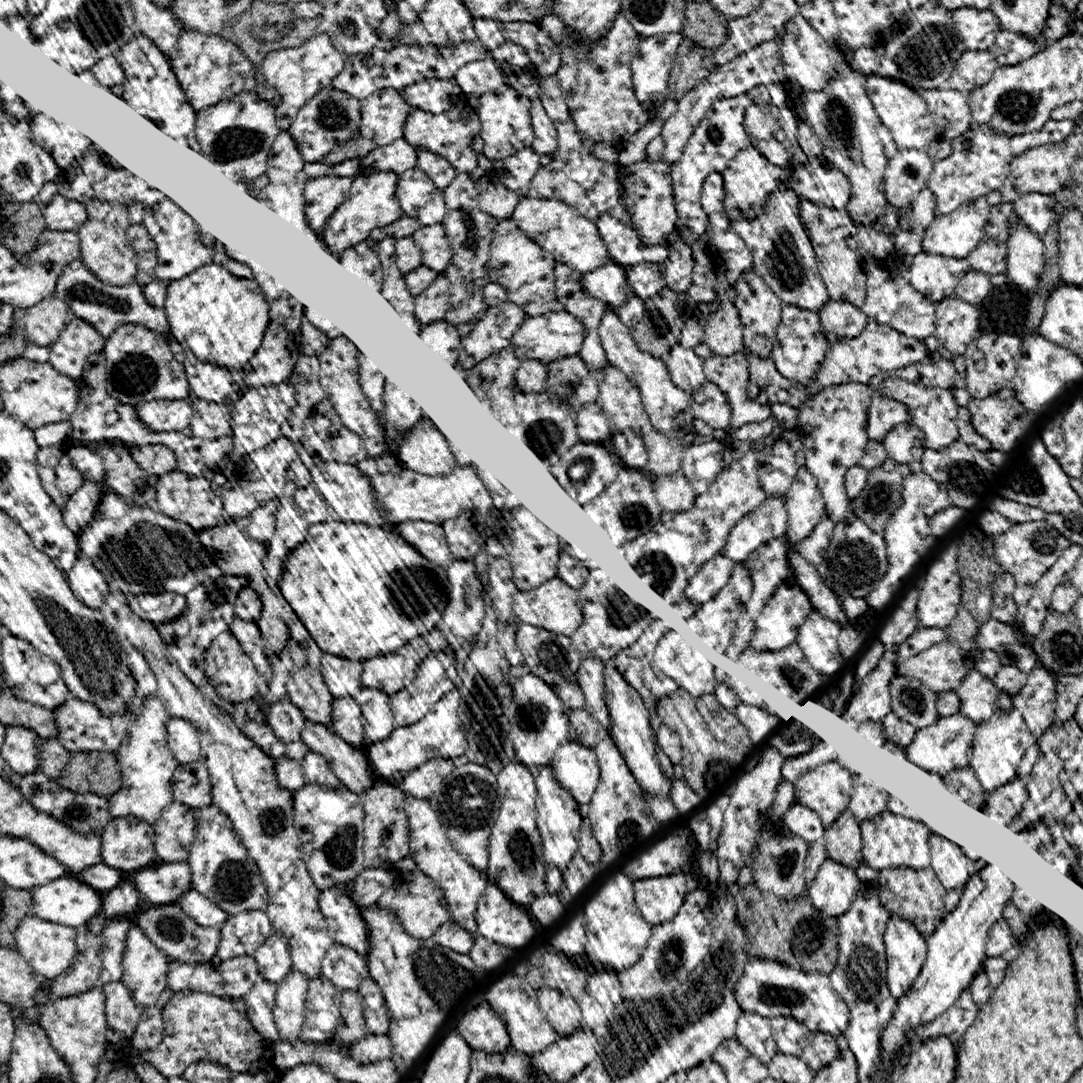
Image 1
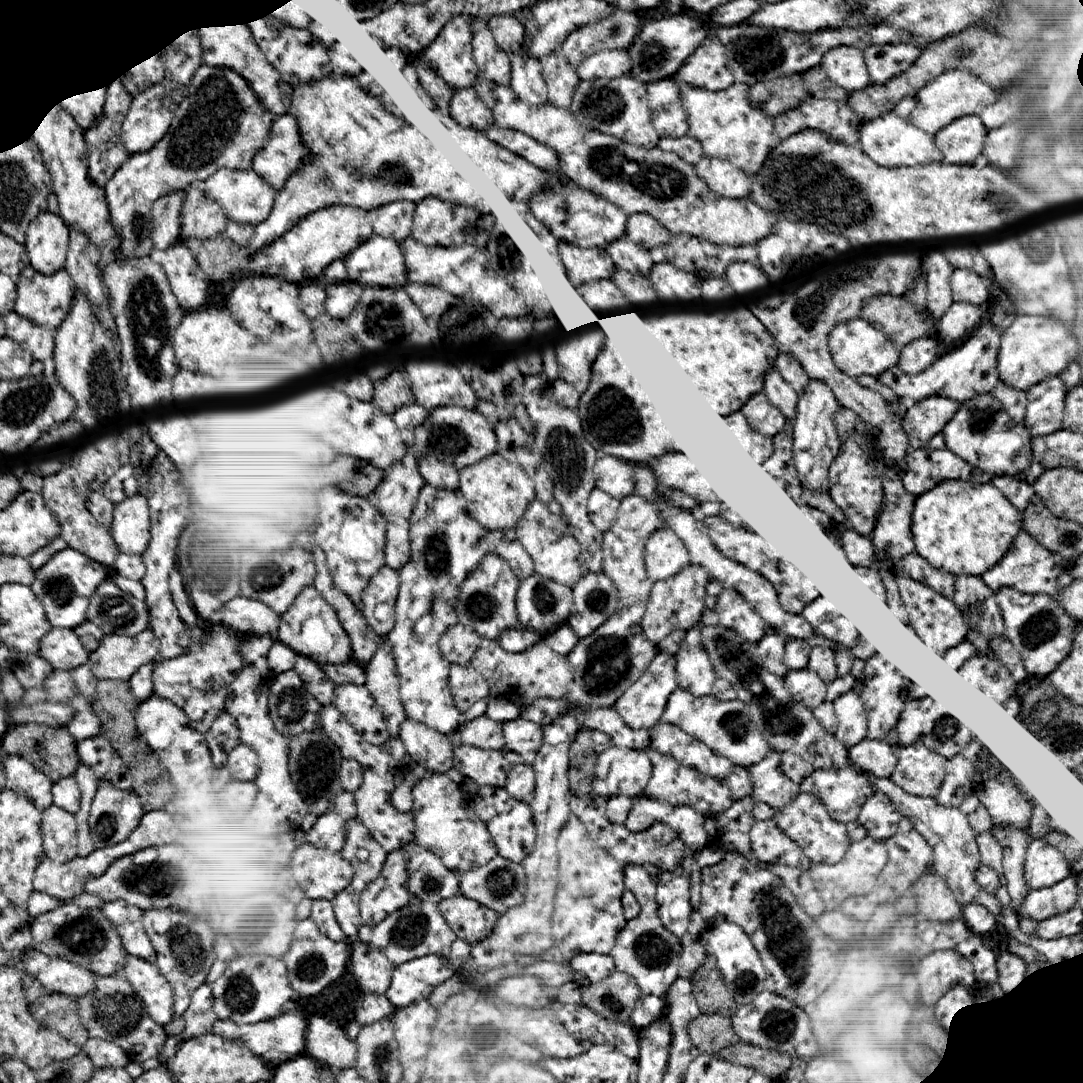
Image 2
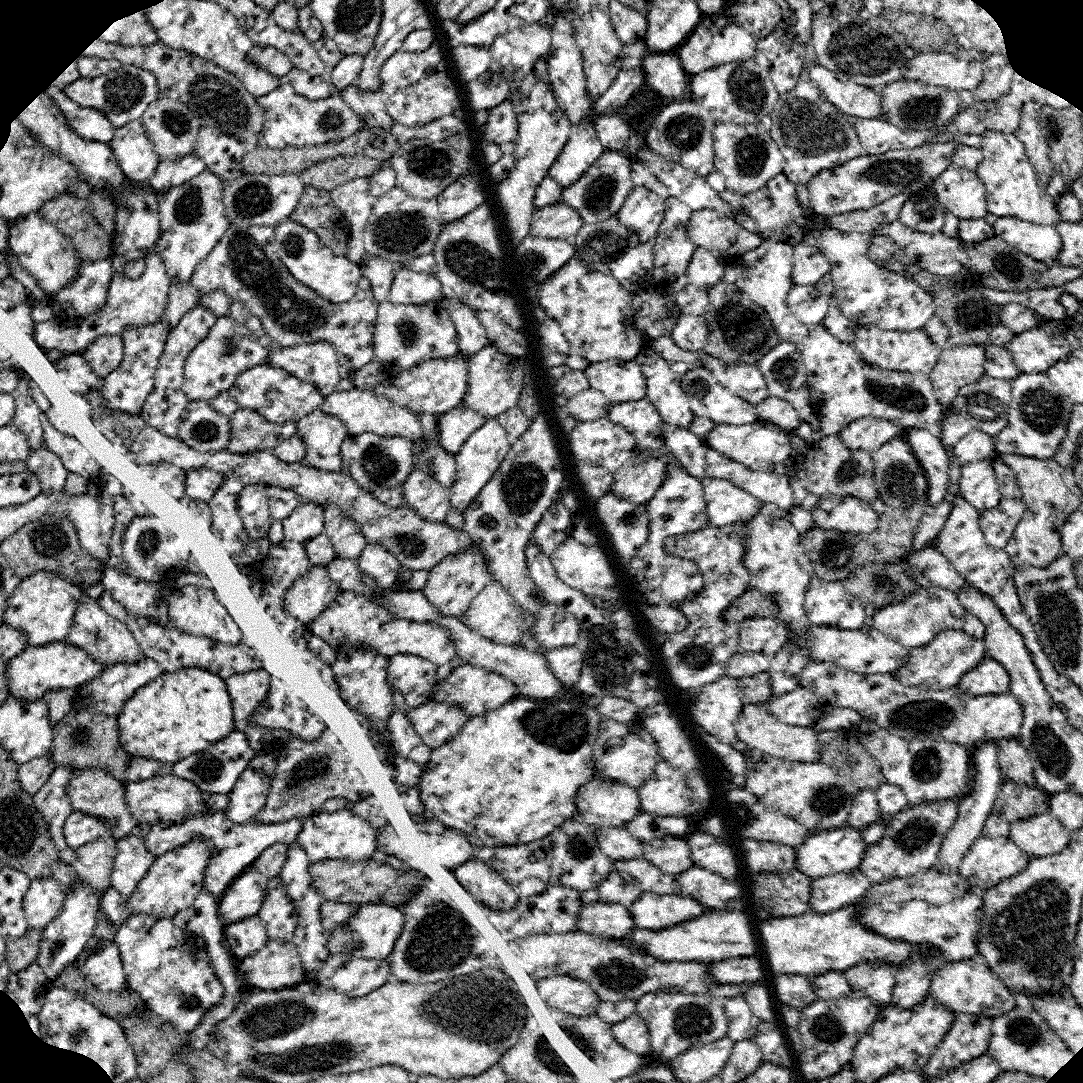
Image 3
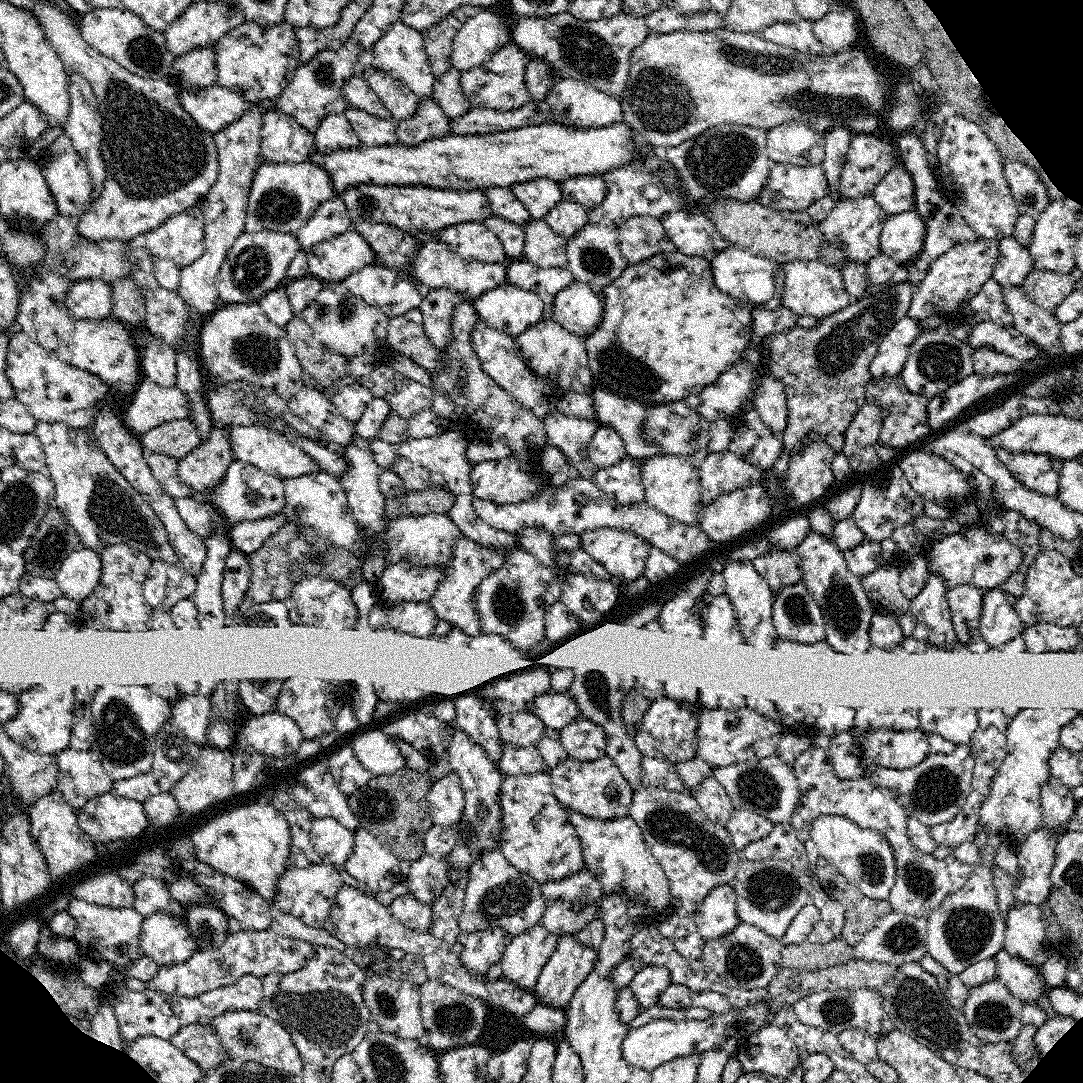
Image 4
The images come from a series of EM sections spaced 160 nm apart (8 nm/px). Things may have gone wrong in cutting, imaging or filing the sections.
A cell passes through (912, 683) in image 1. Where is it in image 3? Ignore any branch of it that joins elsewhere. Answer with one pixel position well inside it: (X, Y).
(985, 403)

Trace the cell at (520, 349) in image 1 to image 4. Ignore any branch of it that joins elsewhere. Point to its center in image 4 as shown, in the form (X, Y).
(681, 627)

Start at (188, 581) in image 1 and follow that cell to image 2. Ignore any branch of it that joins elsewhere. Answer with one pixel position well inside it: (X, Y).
(835, 292)

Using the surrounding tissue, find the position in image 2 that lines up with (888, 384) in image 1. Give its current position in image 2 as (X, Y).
(372, 870)

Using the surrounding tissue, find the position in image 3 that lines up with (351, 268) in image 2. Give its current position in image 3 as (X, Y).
(874, 828)

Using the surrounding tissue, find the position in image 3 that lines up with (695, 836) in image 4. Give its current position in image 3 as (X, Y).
(479, 282)

